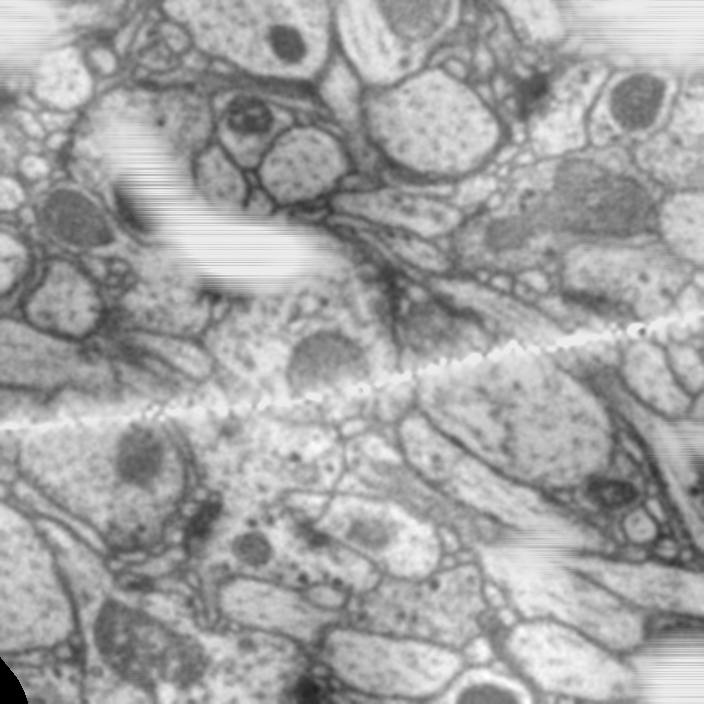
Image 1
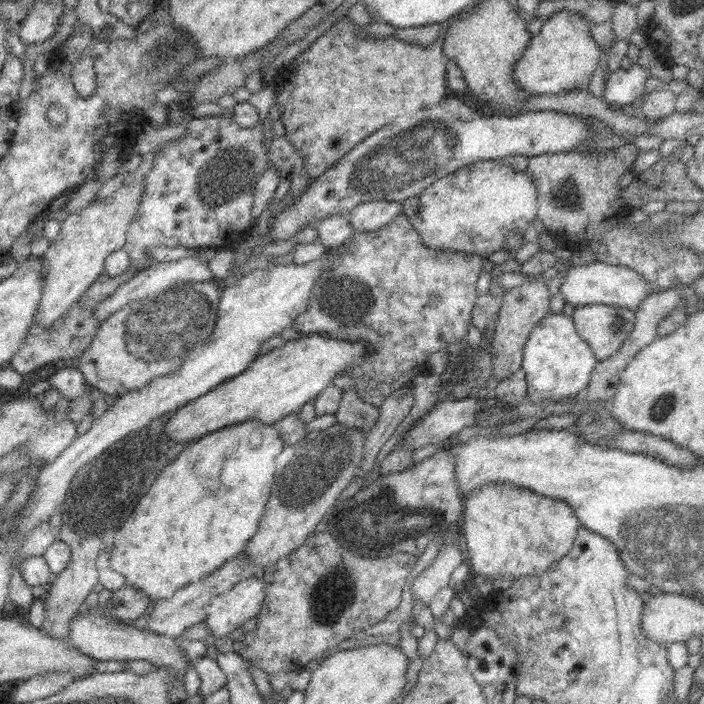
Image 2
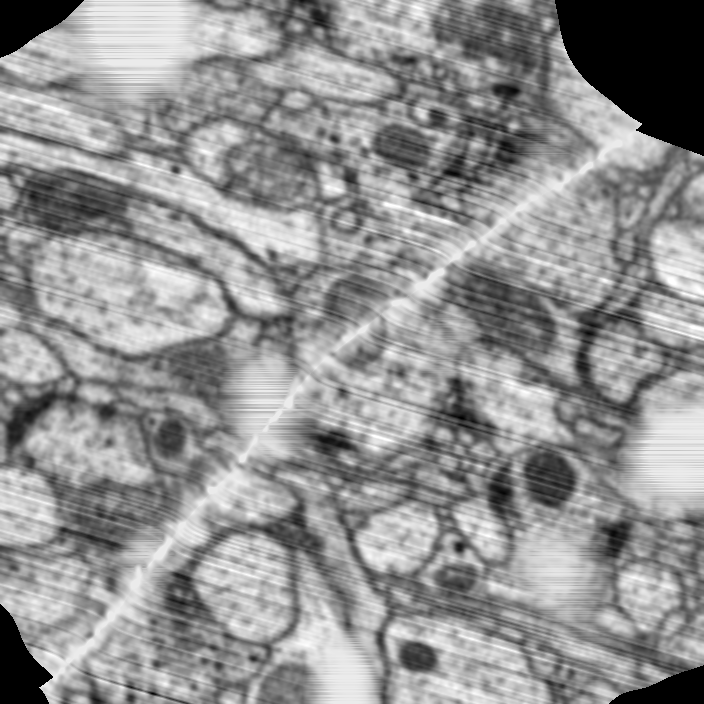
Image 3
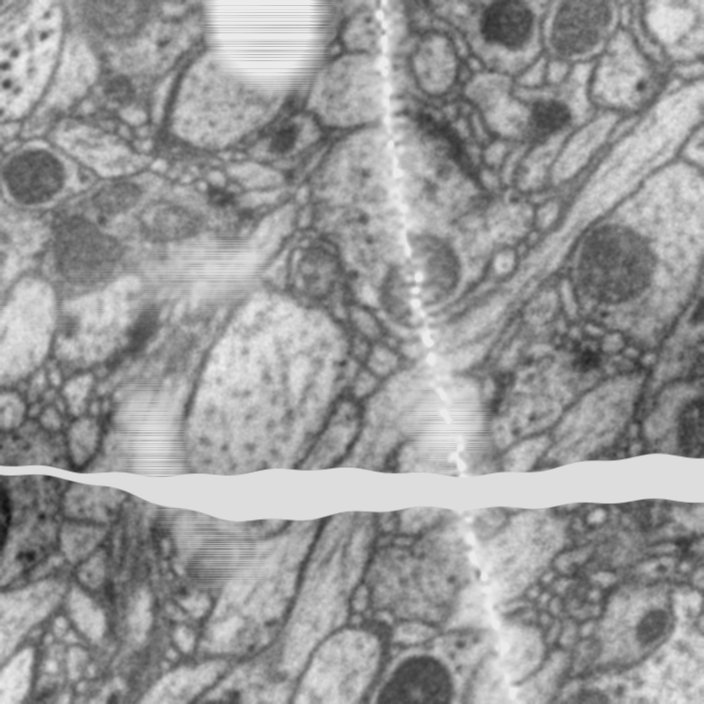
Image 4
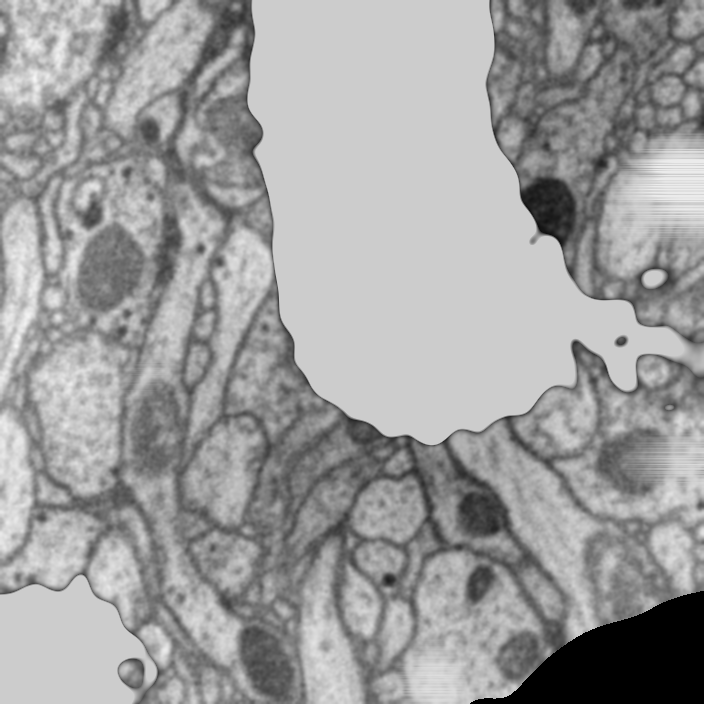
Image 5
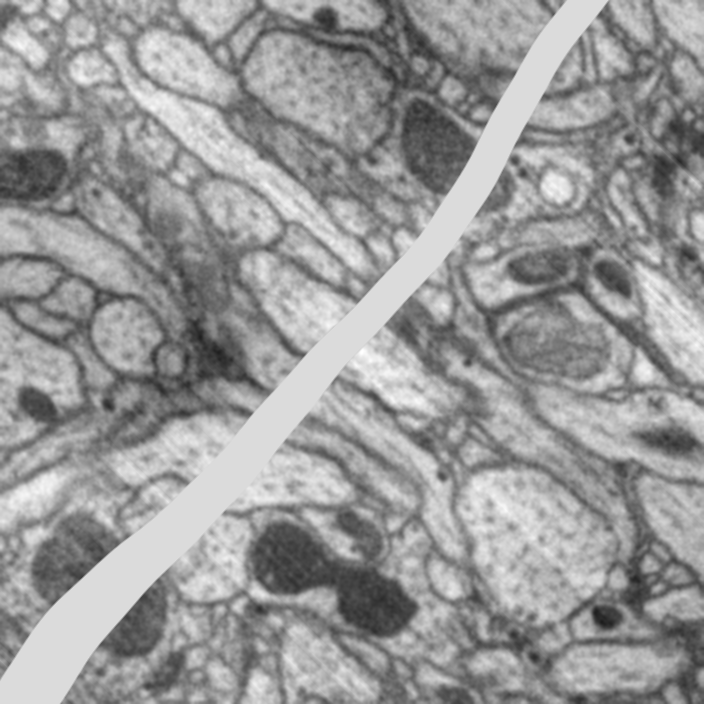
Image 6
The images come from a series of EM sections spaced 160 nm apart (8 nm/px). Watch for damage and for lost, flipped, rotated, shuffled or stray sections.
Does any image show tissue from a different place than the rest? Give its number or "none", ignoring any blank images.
none

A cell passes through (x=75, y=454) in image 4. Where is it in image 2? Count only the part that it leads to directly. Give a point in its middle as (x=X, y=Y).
(x=97, y=638)

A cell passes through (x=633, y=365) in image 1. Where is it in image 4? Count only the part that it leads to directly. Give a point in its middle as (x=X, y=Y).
(x=99, y=496)

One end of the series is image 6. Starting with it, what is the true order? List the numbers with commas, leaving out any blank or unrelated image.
6, 5, 2, 3, 1, 4

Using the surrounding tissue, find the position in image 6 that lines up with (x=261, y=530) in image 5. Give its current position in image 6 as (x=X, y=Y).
(x=152, y=210)

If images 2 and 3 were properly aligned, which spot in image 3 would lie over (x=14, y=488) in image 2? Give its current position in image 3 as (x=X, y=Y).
(x=42, y=115)

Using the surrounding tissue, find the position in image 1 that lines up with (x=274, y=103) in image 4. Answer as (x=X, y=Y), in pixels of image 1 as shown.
(x=387, y=148)

